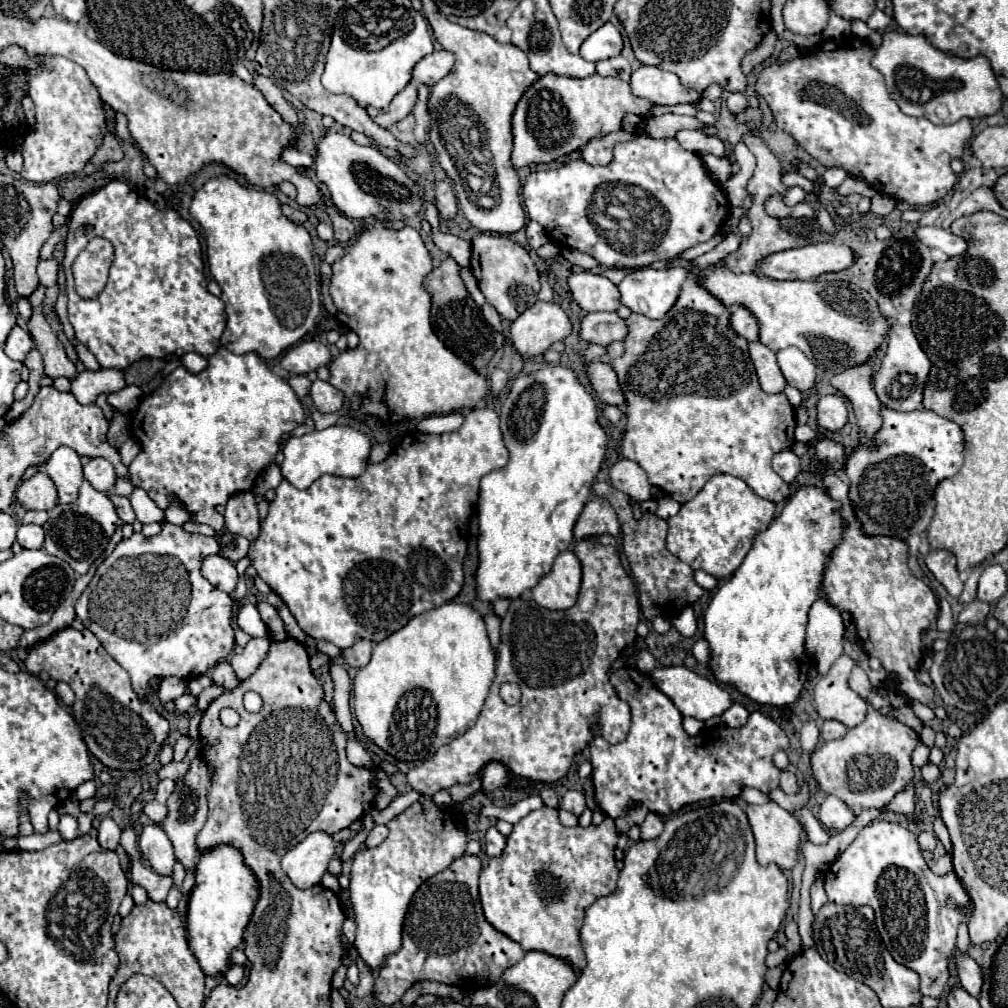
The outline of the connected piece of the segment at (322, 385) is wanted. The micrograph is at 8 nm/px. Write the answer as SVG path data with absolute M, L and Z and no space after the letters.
M316 379L312 383L310 397L312 397L314 405L318 407L318 411L322 411L322 413L334 413L344 407L344 393L340 393L340 389L330 385L328 381Z

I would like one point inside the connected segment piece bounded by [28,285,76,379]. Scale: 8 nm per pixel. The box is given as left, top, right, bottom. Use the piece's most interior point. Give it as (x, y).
(56, 364)

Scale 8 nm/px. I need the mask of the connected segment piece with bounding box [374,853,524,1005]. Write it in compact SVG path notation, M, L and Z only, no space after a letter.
M464 853L462 857L452 861L444 871L436 873L418 887L404 919L402 947L396 953L388 955L384 959L384 965L376 973L374 995L378 997L378 1001L382 1001L384 1005L394 1005L418 981L438 981L454 985L458 989L478 989L482 985L490 987L500 981L506 969L510 969L524 957L524 949L516 941L512 941L508 935L500 933L486 921L478 895L480 869L482 869L480 857Z

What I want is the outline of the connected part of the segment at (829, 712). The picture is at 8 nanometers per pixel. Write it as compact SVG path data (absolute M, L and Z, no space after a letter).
M842 655L830 673L826 677L820 677L816 683L814 701L820 719L836 719L846 727L856 727L864 721L868 713L868 701L848 685L850 669L854 665L856 663L848 655Z

